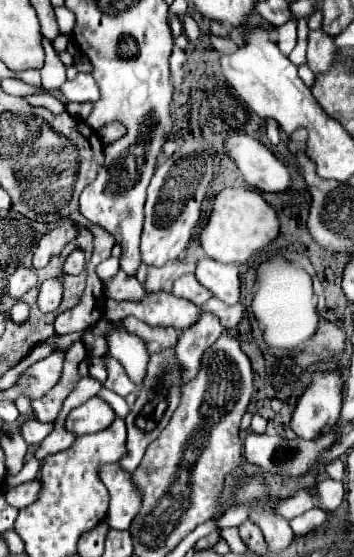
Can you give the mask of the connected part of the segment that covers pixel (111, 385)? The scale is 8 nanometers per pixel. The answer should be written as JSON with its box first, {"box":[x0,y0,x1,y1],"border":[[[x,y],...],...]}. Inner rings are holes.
{"box":[103,356,135,396],"border":[[[107,356],[107,382],[103,382],[103,386],[121,396],[127,396],[129,392],[135,390],[135,384],[127,378],[123,366],[111,356]]]}

